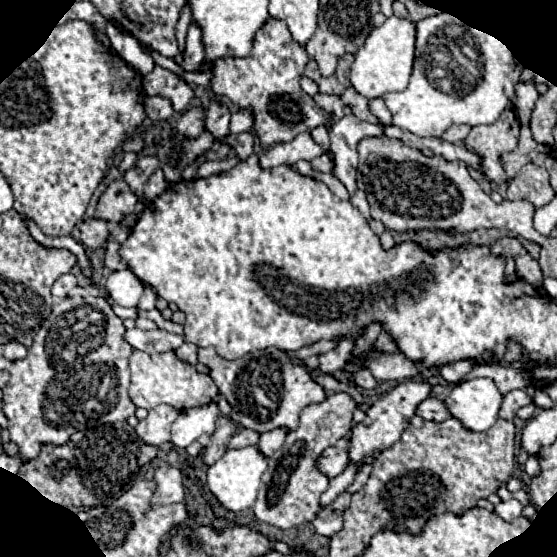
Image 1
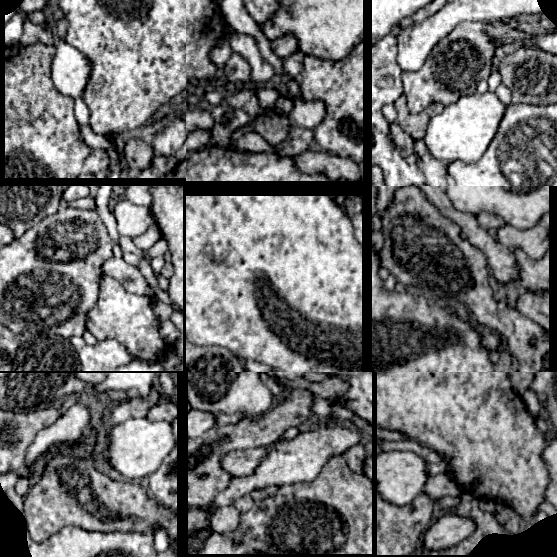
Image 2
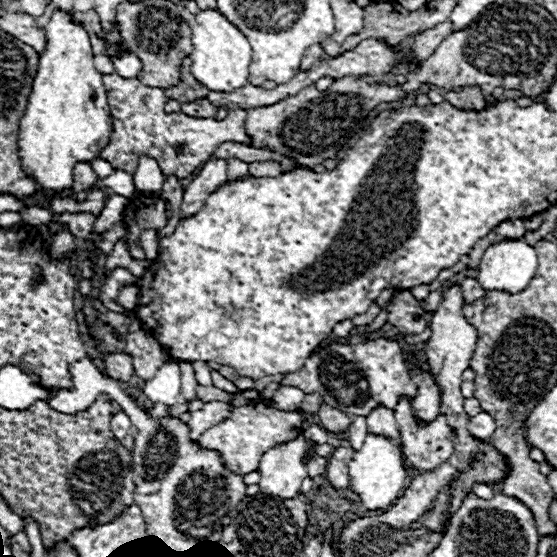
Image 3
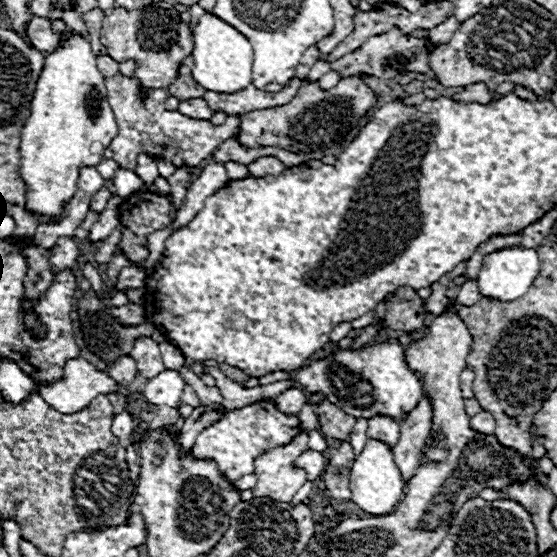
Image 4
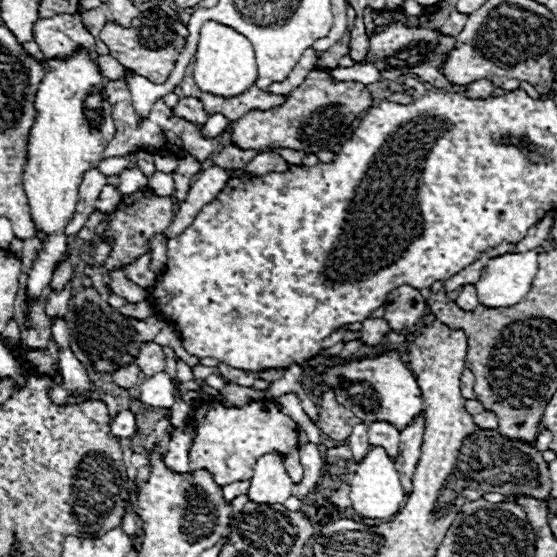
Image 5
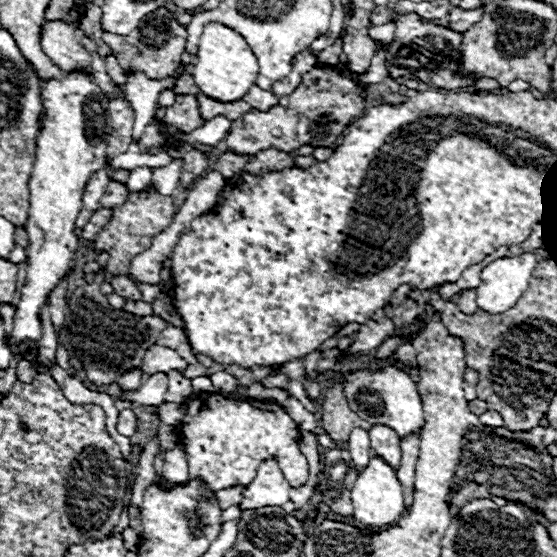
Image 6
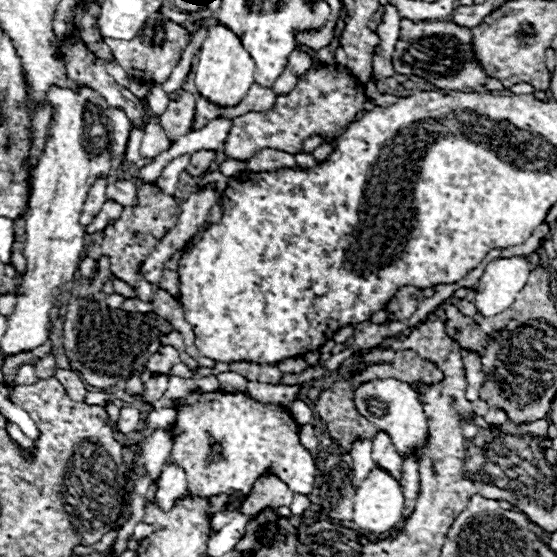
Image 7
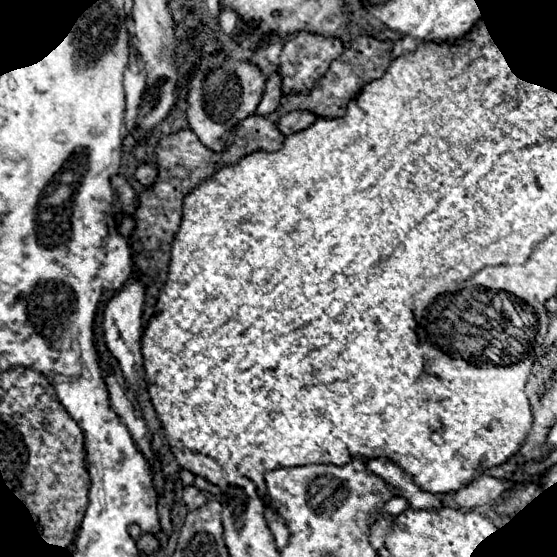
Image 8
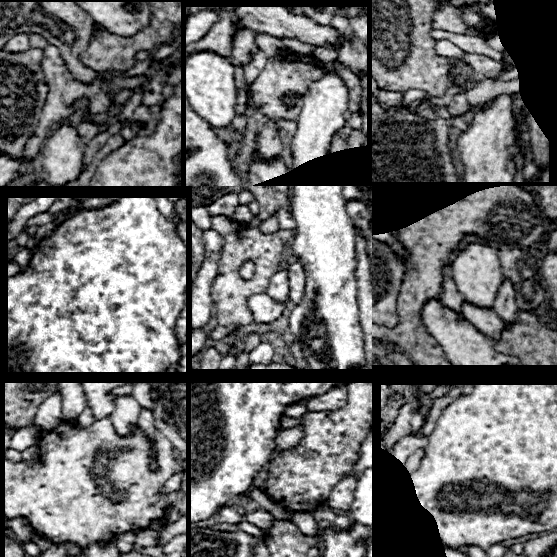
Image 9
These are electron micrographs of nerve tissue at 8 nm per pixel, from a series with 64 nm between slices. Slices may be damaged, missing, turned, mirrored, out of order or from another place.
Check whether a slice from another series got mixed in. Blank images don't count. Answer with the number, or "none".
8

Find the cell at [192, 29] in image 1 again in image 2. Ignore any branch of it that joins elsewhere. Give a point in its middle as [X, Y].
[286, 46]

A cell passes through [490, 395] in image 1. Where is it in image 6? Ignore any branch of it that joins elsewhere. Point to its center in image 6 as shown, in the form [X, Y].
[503, 282]

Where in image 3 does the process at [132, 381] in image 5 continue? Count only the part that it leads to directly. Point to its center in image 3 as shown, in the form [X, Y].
[120, 366]

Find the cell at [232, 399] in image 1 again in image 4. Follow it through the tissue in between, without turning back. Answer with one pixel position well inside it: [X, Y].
[372, 383]

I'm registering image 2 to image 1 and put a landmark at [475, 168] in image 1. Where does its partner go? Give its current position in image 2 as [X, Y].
[495, 263]

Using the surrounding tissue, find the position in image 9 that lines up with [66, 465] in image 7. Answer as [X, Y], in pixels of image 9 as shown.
[407, 27]

